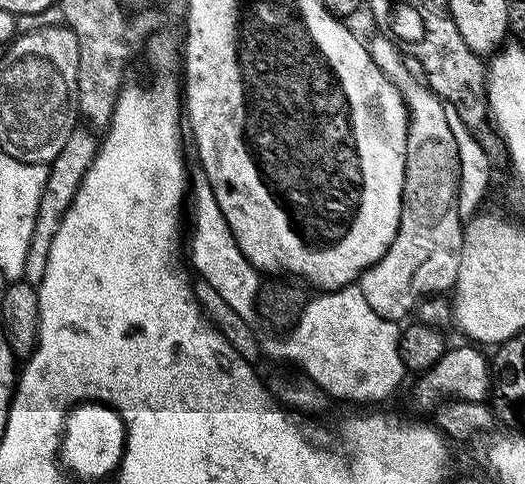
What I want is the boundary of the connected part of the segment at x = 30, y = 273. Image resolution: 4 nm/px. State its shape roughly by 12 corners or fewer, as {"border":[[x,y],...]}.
{"border":[[79,125],[48,164],[23,279],[39,285],[51,241],[99,146]]}

